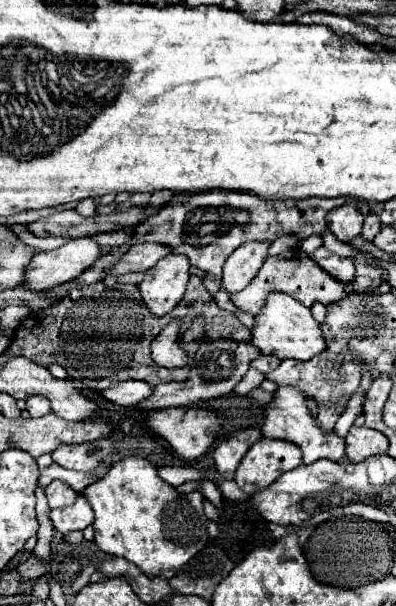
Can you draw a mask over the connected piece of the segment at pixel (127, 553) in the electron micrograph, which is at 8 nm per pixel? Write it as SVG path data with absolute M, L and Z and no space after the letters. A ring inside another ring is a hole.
M129 454L113 462L107 474L85 486L81 494L95 512L95 544L107 554L127 558L149 578L173 578L209 540L203 494L177 492L159 476L159 468L141 456Z

